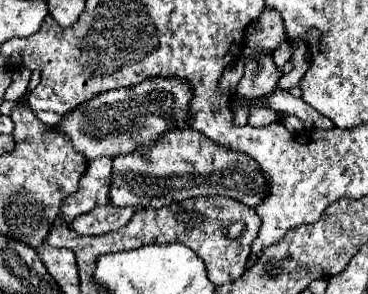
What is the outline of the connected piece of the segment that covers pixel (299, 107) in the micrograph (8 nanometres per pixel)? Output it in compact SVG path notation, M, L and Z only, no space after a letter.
M276 90L276 92L272 92L272 94L268 94L268 96L248 100L246 106L248 106L248 108L264 106L264 108L270 108L270 110L276 110L276 112L292 114L292 116L300 118L308 130L314 130L314 128L330 130L330 128L334 128L334 122L330 122L330 118L318 114L310 104L302 102L302 98L294 98L294 96L288 94L286 90Z

